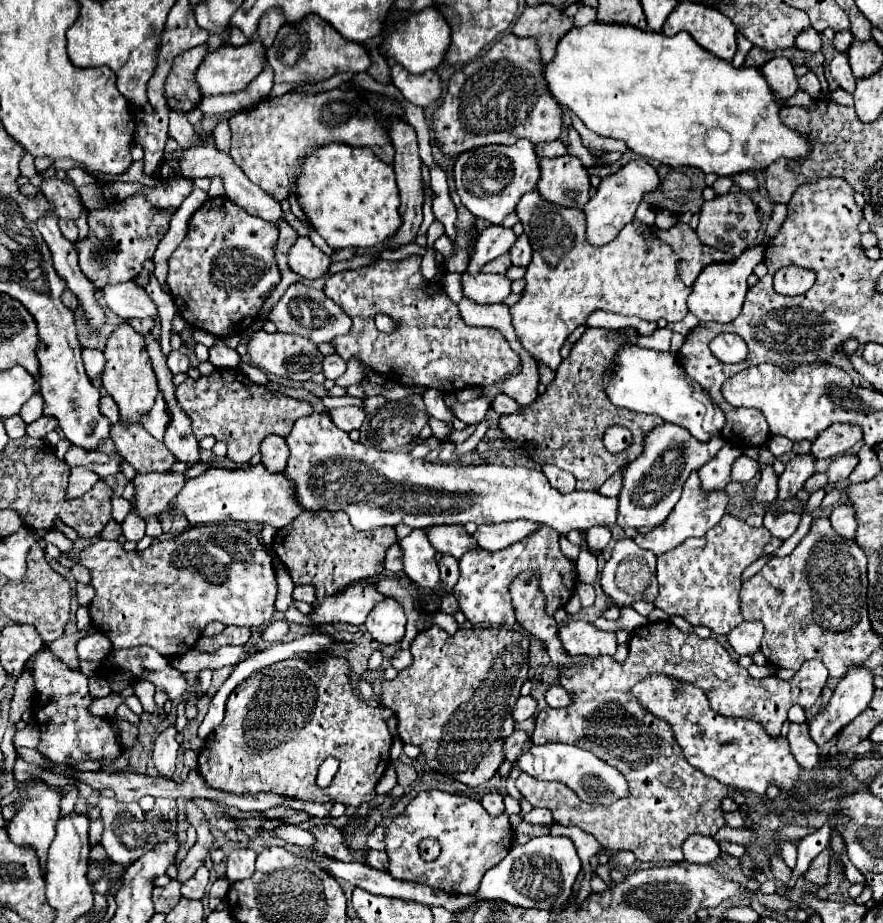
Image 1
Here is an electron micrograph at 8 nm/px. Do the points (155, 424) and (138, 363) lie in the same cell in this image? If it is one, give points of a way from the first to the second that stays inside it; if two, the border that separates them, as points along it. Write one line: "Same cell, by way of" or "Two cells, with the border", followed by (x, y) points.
Two cells, with the border (140, 424), (141, 417), (143, 417), (143, 415), (145, 415), (145, 413), (153, 406), (158, 390)

